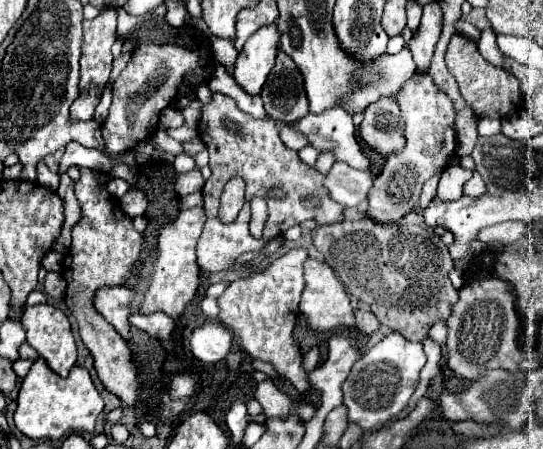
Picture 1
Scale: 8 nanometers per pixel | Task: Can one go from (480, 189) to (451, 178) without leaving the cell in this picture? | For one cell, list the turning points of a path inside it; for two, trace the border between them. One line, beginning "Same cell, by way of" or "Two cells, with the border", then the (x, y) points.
Two cells, with the border (463, 196), (463, 186), (466, 184), (466, 181), (468, 181), (468, 179), (472, 177), (474, 172)

